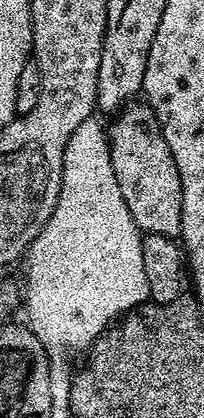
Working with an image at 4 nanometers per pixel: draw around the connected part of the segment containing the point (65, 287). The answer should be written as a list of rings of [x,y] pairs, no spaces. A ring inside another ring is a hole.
[[[94,116],[83,120],[71,140],[67,140],[67,152],[63,152],[63,176],[59,200],[47,220],[47,224],[35,236],[23,255],[25,262],[25,286],[29,291],[23,294],[25,314],[29,331],[50,351],[81,350],[88,351],[95,339],[100,338],[110,326],[114,325],[130,310],[150,301],[147,271],[143,268],[143,232],[135,224],[119,192],[115,180],[115,168],[111,168],[109,151],[109,132],[106,123]]]

